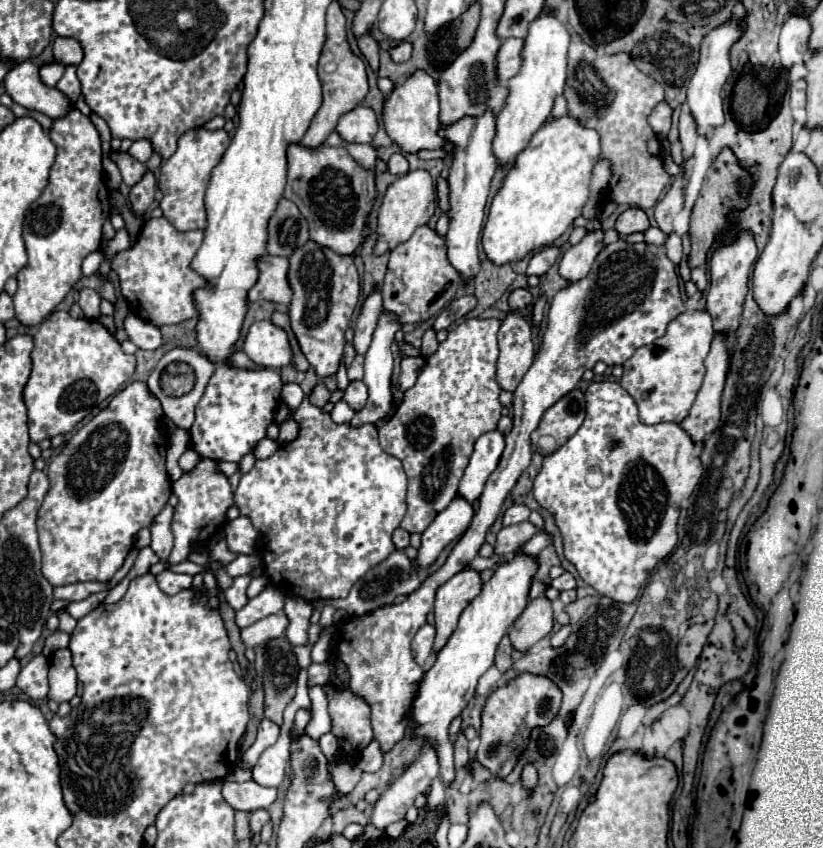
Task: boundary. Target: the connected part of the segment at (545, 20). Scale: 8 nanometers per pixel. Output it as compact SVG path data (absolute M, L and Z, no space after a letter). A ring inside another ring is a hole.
M552 11L540 13L530 23L528 35L524 37L522 67L512 77L512 81L508 81L508 97L504 101L504 109L496 117L496 137L492 145L500 165L504 167L514 165L516 155L522 149L526 149L532 135L550 117L554 99L564 91L568 45L570 45L570 33L566 29L566 23L560 21Z

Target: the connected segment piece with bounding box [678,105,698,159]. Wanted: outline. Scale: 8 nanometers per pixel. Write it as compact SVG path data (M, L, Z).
M684 105L684 113L680 115L680 143L684 147L684 159L688 159L694 153L694 141L696 141L696 123L694 117L690 115L688 107Z

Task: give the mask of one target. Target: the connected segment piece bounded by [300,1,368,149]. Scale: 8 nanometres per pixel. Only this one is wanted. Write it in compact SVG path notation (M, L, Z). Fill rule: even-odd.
M338 1L330 3L328 13L326 13L326 21L328 21L328 25L326 25L328 39L324 43L324 49L322 49L322 55L320 55L320 65L318 65L318 77L322 81L324 101L322 101L322 107L318 109L318 113L314 115L306 135L300 141L300 145L308 147L308 149L320 147L326 141L326 137L336 129L338 119L344 113L358 107L368 93L366 63L350 51L350 45L348 45L348 39L346 39L346 19L342 15L342 7L338 5Z

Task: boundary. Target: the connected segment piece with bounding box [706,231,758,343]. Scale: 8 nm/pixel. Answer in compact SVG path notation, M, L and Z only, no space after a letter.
M740 231L730 245L718 247L710 257L710 289L708 289L708 305L706 305L706 309L714 319L714 329L716 331L726 331L728 339L732 343L736 339L744 297L748 293L750 265L754 265L756 257L758 257L758 249L756 249L752 231Z

